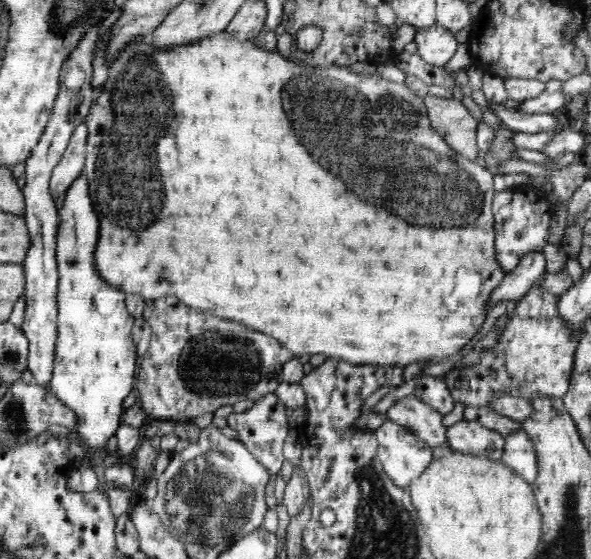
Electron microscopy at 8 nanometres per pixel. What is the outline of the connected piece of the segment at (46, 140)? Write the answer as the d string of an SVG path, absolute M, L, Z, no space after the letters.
M95 26L89 30L67 60L59 80L59 94L55 100L53 112L47 122L44 133L39 142L32 148L31 154L25 160L26 183L23 186L25 203L25 220L31 248L23 262L25 282L26 306L22 329L29 345L28 368L33 374L37 386L47 388L53 376L55 366L55 348L57 346L58 302L56 299L59 284L57 268L57 234L59 234L60 200L51 193L51 176L60 158L65 152L73 129L80 124L92 108L93 91L91 80L93 77L93 50L99 40L99 28Z

